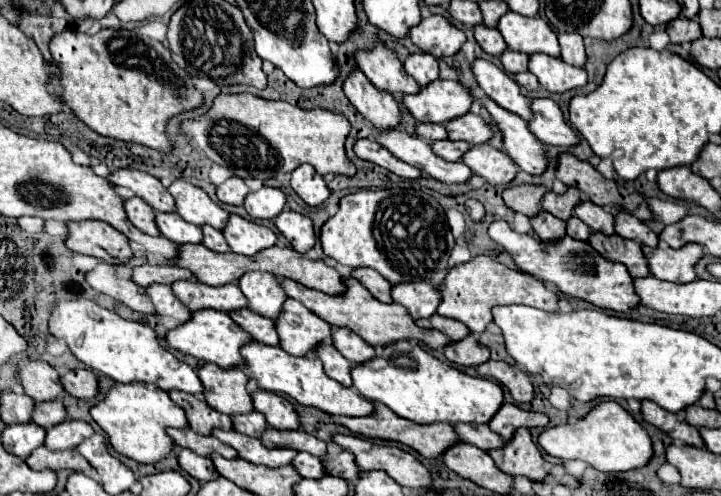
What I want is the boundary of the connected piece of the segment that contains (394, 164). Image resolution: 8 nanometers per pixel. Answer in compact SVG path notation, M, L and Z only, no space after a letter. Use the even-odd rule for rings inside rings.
M355 140L353 150L355 150L355 154L357 154L359 158L369 160L369 162L381 166L381 168L387 168L387 170L391 170L393 174L397 174L397 176L401 176L401 178L419 178L419 176L421 176L421 172L419 172L417 168L401 162L401 160L395 158L389 150L385 150L383 146L379 146L379 144L373 142L373 140Z

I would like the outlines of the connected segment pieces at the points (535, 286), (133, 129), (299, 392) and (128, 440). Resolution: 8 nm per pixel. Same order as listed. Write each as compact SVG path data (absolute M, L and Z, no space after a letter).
M483 254L471 258L465 264L453 266L443 278L443 282L437 286L437 290L441 294L441 304L437 308L437 314L463 322L475 334L481 334L485 326L493 320L491 308L497 304L525 304L547 312L559 310L557 294L553 294L553 290L547 288L541 280L537 280L531 274L511 270L505 264L499 264Z
M103 28L93 36L65 30L53 36L49 50L59 70L59 96L63 104L101 136L137 142L167 152L167 120L181 110L197 108L203 102L203 96L191 84L189 74L171 60L169 50L161 42L137 36L131 30Z
M251 340L249 344L245 344L245 348L241 348L241 356L245 360L245 366L249 368L249 372L257 380L257 386L263 390L285 394L303 406L315 406L327 414L367 416L373 412L371 402L361 400L361 396L357 392L353 392L351 388L345 388L345 386L337 384L335 380L331 380L323 372L323 364L317 358L289 356L279 346L267 346L267 344L261 344L257 340Z
M143 382L115 384L109 394L91 408L91 416L107 432L109 444L119 454L141 464L157 464L173 452L175 444L167 434L169 426L179 430L185 430L189 426L183 408L179 408L165 390Z

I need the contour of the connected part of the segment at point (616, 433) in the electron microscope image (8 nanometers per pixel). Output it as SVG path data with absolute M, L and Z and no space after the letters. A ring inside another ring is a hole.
M613 400L597 402L577 422L565 422L553 428L545 428L539 434L539 446L551 456L557 456L561 460L583 460L601 472L625 472L641 468L653 454L651 440L645 428Z

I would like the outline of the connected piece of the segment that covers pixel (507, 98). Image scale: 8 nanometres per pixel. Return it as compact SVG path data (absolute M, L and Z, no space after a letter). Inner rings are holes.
M475 58L471 62L471 70L477 78L477 84L491 100L501 104L501 108L519 114L523 120L531 118L529 100L521 94L517 82L509 74L505 74L501 68L481 58Z

